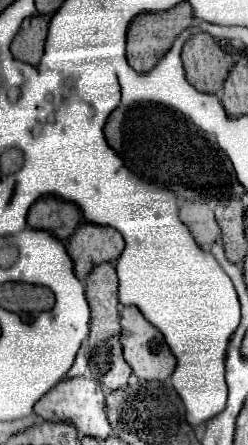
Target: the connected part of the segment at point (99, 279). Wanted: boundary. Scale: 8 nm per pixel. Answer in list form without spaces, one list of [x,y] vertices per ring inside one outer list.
[[[100,264],[96,266],[90,276],[86,278],[86,300],[92,310],[90,320],[90,340],[88,340],[88,364],[92,370],[92,376],[106,388],[116,390],[124,388],[128,382],[128,376],[132,374],[132,368],[122,356],[122,346],[118,342],[120,336],[120,316],[118,316],[118,276],[114,264]]]

